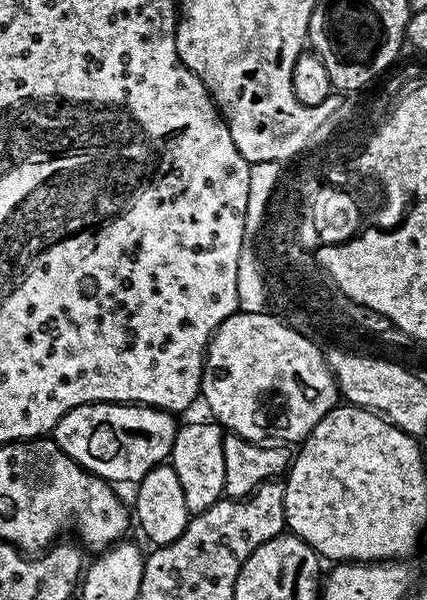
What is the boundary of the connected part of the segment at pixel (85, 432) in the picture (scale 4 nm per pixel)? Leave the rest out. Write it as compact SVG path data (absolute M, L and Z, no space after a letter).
M84 404L67 414L54 426L51 439L70 456L80 468L114 485L136 485L152 469L166 463L173 455L173 443L179 424L174 413L161 408L148 408L146 404Z

